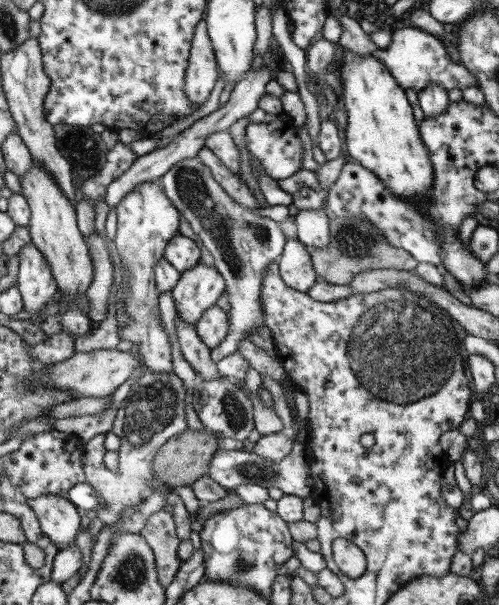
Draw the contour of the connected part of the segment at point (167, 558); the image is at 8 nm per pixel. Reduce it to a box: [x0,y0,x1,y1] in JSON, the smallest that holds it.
[138,508,183,588]

